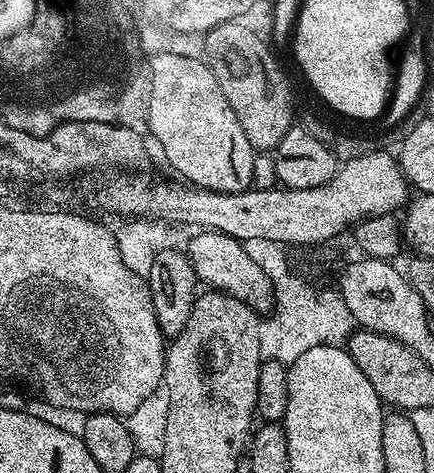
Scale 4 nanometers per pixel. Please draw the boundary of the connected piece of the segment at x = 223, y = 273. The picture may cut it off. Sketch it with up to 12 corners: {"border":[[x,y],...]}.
{"border":[[198,230],[184,251],[207,289],[259,314],[273,283],[241,240]]}

